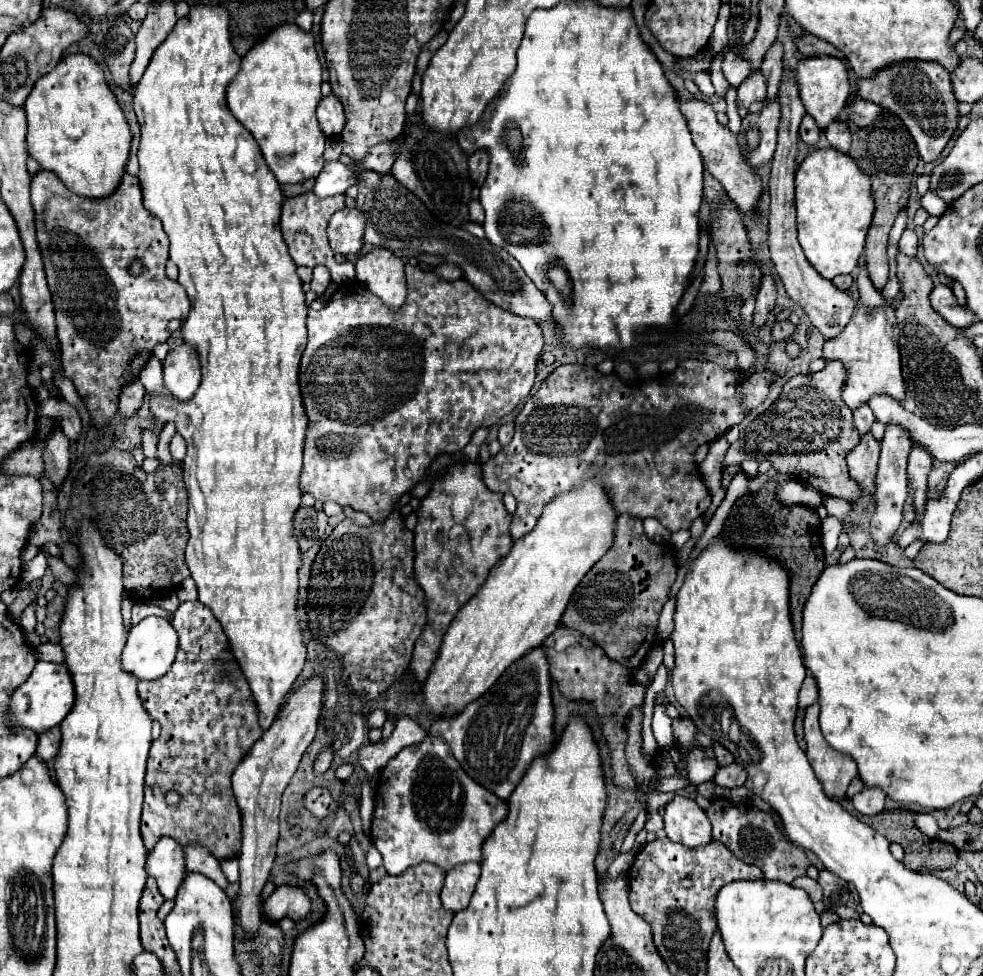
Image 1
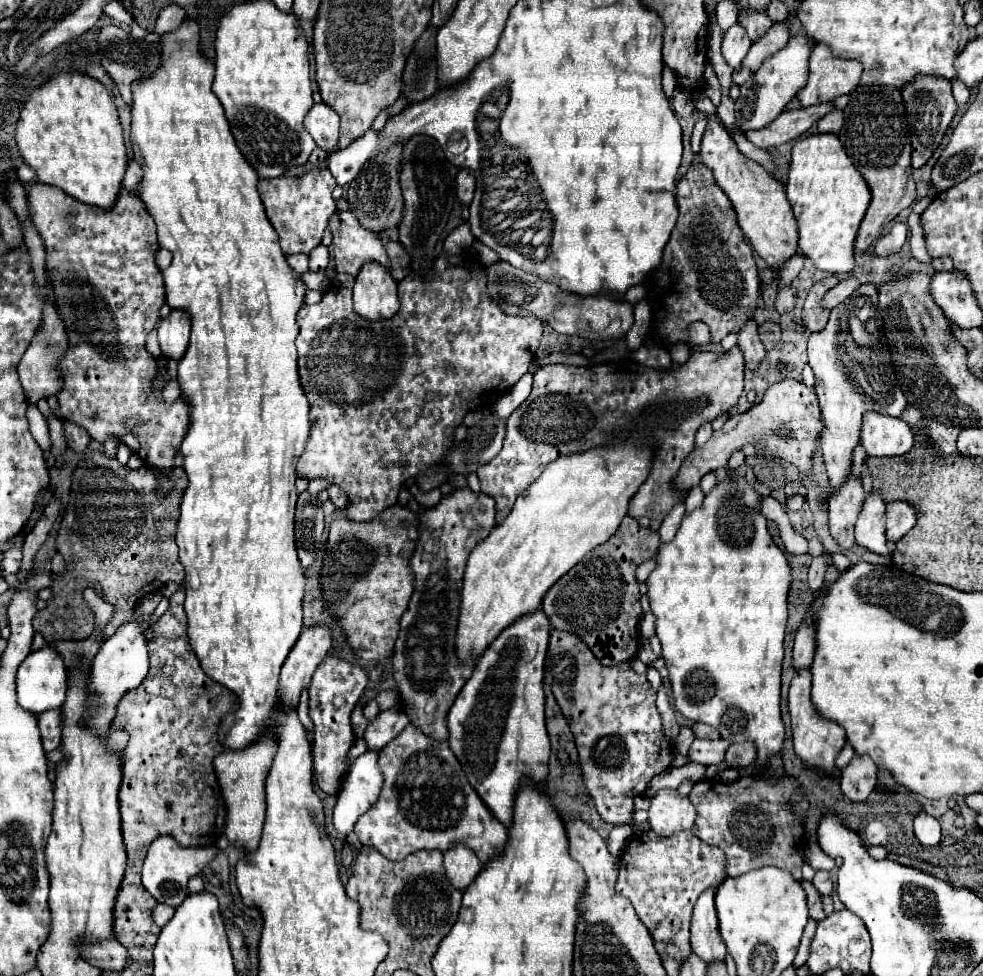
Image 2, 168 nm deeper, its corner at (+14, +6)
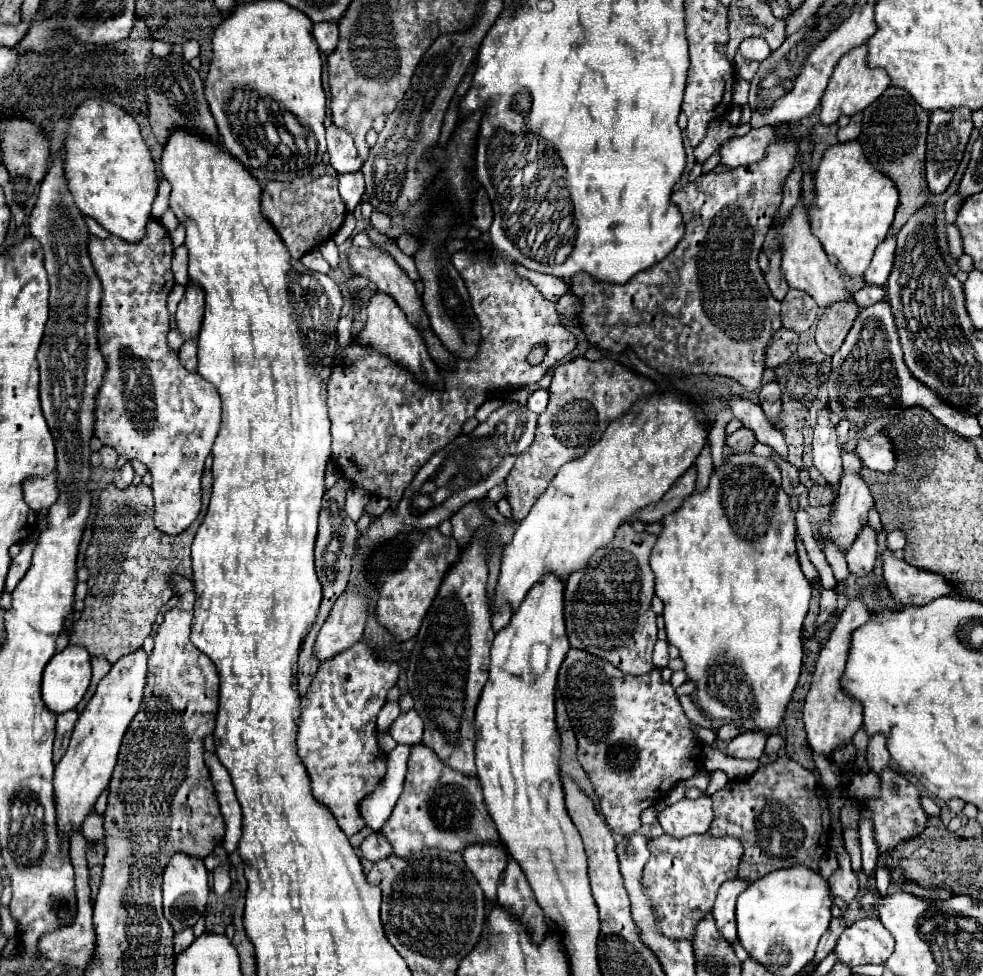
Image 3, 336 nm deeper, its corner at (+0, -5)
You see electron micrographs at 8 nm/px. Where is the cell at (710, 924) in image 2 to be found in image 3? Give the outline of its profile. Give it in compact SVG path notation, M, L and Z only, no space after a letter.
M734 878L734 880L724 882L720 886L720 890L718 890L718 896L716 896L716 902L714 902L714 908L712 908L716 926L720 928L720 932L724 934L724 938L730 944L738 938L738 934L736 934L736 918L734 918L736 898L748 886L750 886L750 882L748 880L742 880L742 878Z

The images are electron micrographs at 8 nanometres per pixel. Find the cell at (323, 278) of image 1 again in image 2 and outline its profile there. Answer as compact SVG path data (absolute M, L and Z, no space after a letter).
M320 245L318 249L314 249L314 253L310 253L310 261L308 261L308 265L310 265L308 271L312 271L312 273L320 273L320 271L324 271L326 265L328 265L328 249L326 249L324 245Z

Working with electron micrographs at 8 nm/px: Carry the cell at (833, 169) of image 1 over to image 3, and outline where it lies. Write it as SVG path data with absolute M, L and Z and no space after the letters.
M860 142L830 146L816 170L816 202L810 208L810 228L826 254L838 258L848 276L862 276L876 246L888 236L898 206L898 188L890 176L874 168Z

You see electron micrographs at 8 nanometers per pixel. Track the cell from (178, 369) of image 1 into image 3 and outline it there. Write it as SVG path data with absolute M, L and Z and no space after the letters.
M188 282L184 298L178 304L176 312L176 328L180 330L184 340L198 338L204 316L204 290L198 284Z

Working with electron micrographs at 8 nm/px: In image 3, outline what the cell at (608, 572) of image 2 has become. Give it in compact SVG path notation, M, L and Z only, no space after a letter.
M624 524L616 530L616 536L604 548L598 548L590 558L588 564L574 574L568 576L566 594L564 594L564 616L566 616L566 632L572 648L586 650L602 660L616 664L622 672L628 674L644 674L654 668L652 664L652 650L656 644L656 614L652 610L654 598L654 572L648 564L652 546L656 544L656 536L648 532L634 532L630 524Z

